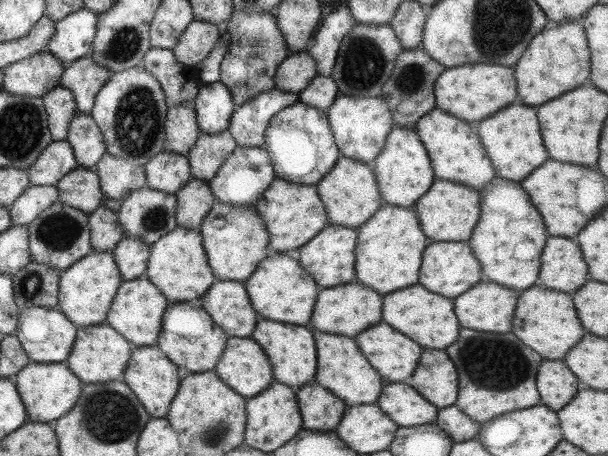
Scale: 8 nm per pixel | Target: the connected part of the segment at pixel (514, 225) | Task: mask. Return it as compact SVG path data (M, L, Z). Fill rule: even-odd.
M495 176L478 191L479 221L469 237L469 247L481 265L483 275L509 289L527 289L539 273L539 257L545 245L545 225L539 213L529 205L527 193L519 183Z

